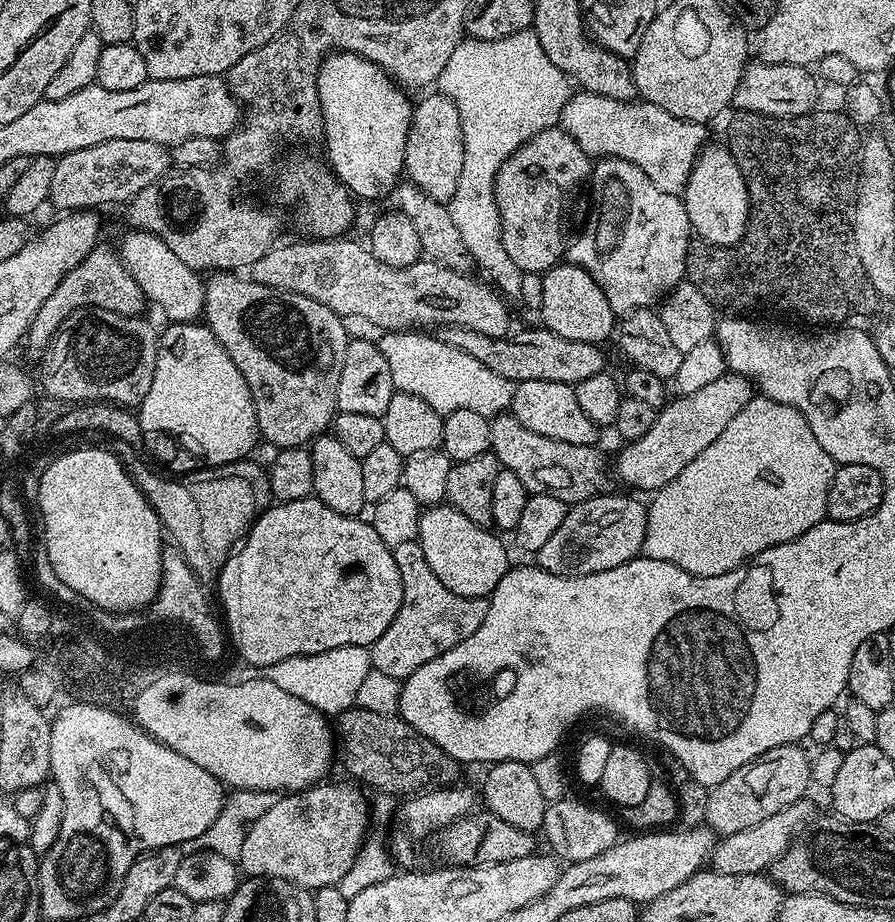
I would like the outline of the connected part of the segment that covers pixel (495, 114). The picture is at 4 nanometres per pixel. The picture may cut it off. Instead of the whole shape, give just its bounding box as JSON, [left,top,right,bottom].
[438,30,574,298]

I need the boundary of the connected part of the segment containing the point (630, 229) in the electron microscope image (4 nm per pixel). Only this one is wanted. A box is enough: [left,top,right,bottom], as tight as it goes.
[567,156,690,306]

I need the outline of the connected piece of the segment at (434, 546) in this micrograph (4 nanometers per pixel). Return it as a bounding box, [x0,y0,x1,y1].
[420,506,510,600]

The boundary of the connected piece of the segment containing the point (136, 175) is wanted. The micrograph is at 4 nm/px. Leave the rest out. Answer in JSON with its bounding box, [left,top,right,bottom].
[48,138,169,214]

